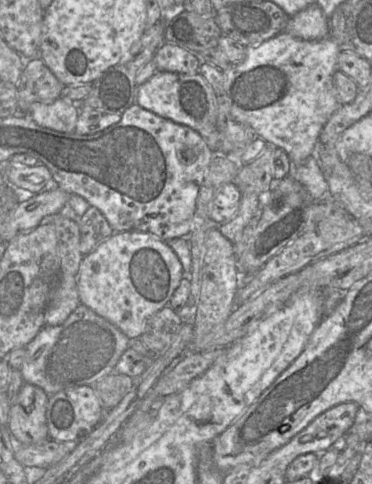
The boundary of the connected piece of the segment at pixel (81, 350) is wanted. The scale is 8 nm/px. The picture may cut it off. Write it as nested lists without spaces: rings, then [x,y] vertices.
[[[80,304],[62,324],[44,326],[25,346],[26,354],[19,370],[25,383],[41,388],[49,396],[71,387],[93,386],[114,372],[121,355],[130,345],[130,339],[120,329]]]

